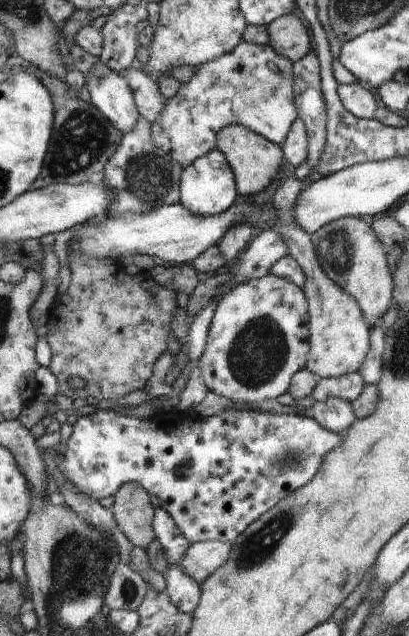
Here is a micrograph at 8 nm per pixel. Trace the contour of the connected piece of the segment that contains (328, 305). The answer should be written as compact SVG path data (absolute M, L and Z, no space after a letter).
M293 173L286 174L286 177L281 180L280 186L274 193L272 203L272 207L274 207L273 210L277 213L277 225L270 229L278 230L283 235L284 241L287 243L289 249L288 255L292 256L298 262L298 265L300 265L306 276L303 292L308 302L310 342L306 368L318 377L318 379L337 378L352 372L358 372L360 367L362 367L370 345L370 327L365 320L358 302L347 291L344 291L339 285L336 285L320 267L316 259L316 252L312 245L311 236L294 225L293 207L296 198L299 197L299 193L304 188L304 184L305 183L298 180Z

